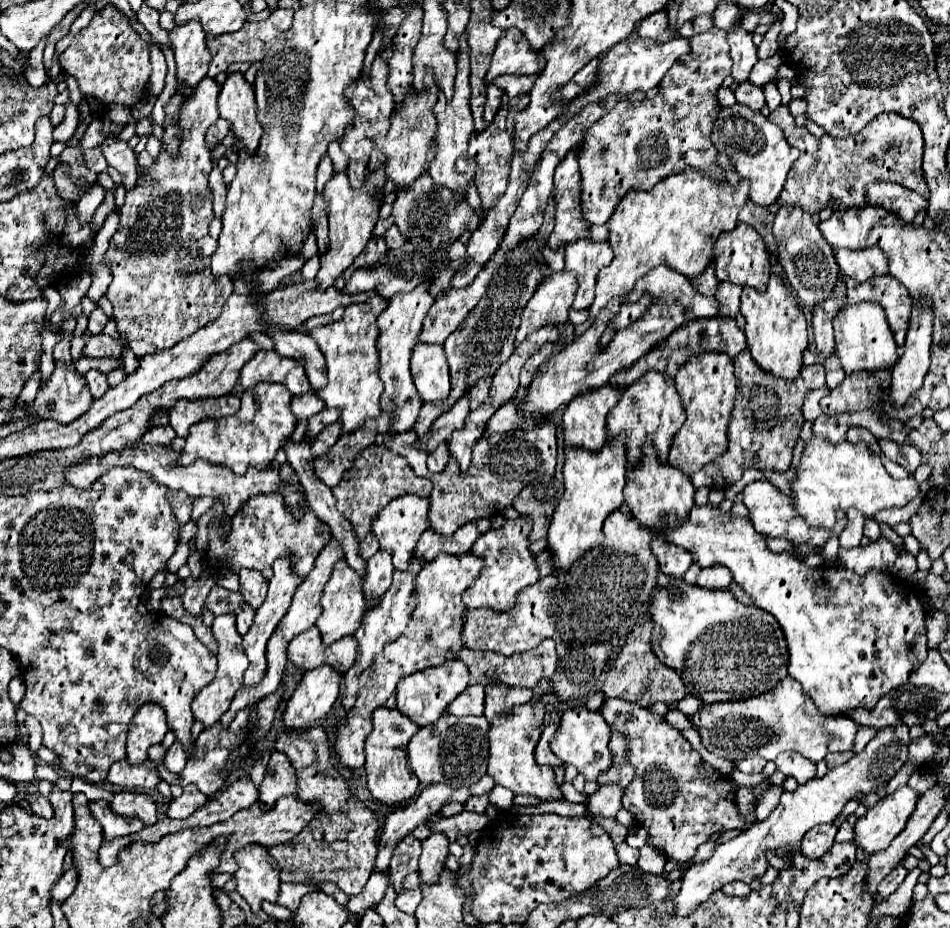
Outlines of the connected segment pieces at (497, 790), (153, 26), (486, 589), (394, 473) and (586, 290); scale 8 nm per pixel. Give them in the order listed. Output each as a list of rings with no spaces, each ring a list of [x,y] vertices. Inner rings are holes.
[[[496,785],[490,793],[490,803],[502,811],[508,811],[512,807],[512,799],[514,799],[514,793],[510,789],[504,789],[502,785]]]
[[[144,1],[142,7],[136,11],[136,17],[138,17],[138,21],[146,27],[146,31],[148,31],[156,41],[160,41],[160,43],[164,43],[164,45],[170,45],[170,41],[168,41],[168,33],[166,33],[164,29],[160,29],[160,25],[158,25],[158,17],[160,17],[160,13],[158,13],[156,9],[148,7],[146,1]]]
[[[520,515],[516,519],[506,519],[500,529],[490,529],[488,533],[478,537],[478,541],[472,547],[472,553],[484,559],[484,569],[478,581],[464,593],[464,603],[470,609],[494,609],[498,613],[504,613],[512,609],[520,589],[540,579],[536,557],[530,553],[528,541],[530,531],[532,531],[530,517]]]
[[[372,445],[356,457],[354,469],[350,469],[344,475],[344,479],[340,481],[338,487],[332,489],[332,493],[336,497],[338,511],[352,523],[358,539],[364,539],[366,533],[370,531],[370,523],[374,521],[374,517],[380,513],[380,509],[384,505],[388,505],[392,499],[408,495],[408,493],[428,497],[430,489],[432,489],[432,481],[424,479],[424,477],[416,477],[404,457],[400,457],[392,449],[388,449],[386,445]]]
[[[580,239],[564,247],[566,249],[566,269],[578,275],[578,293],[574,299],[574,309],[588,309],[594,301],[596,275],[602,267],[610,265],[612,249],[608,241],[596,243],[590,239]]]

